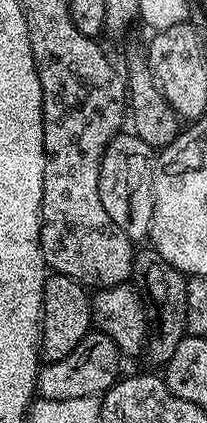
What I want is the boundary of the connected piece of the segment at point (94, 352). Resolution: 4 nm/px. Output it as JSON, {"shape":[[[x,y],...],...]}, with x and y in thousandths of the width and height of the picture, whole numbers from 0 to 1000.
{"shape":[[[444,780],[420,794],[319,837],[295,851],[227,853],[174,887],[179,929],[217,946],[314,946],[319,941],[498,939],[565,898],[585,896],[580,851],[589,835],[575,818],[512,790]]]}

